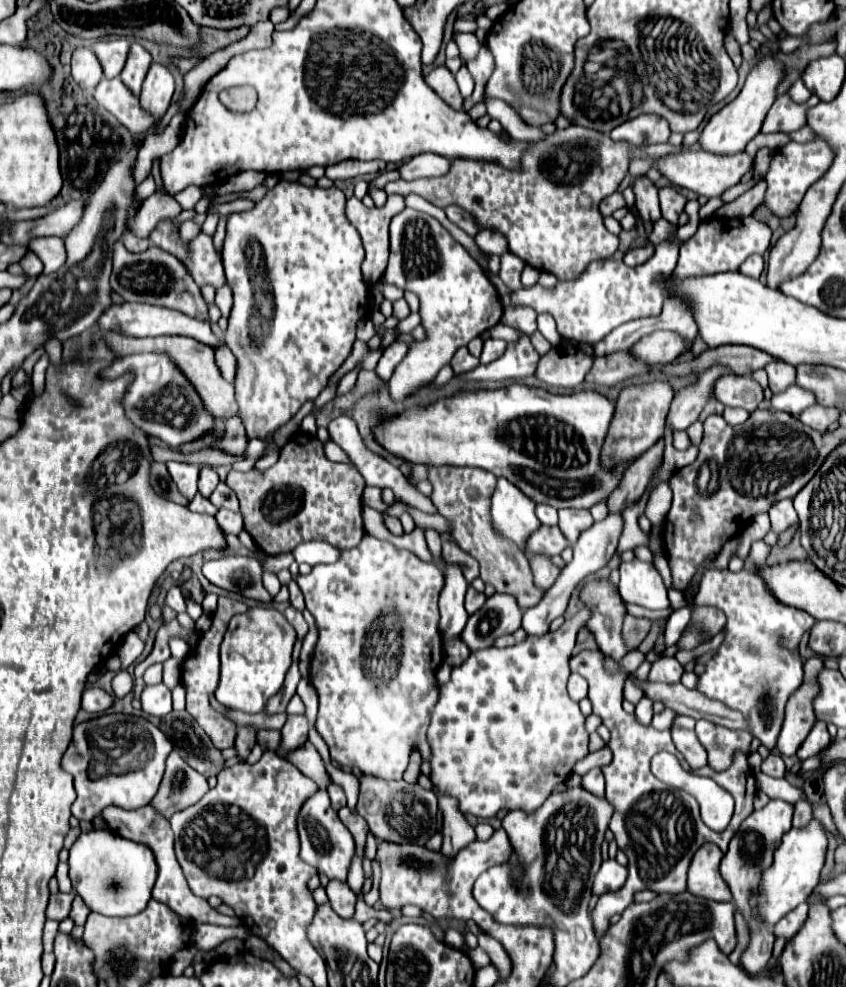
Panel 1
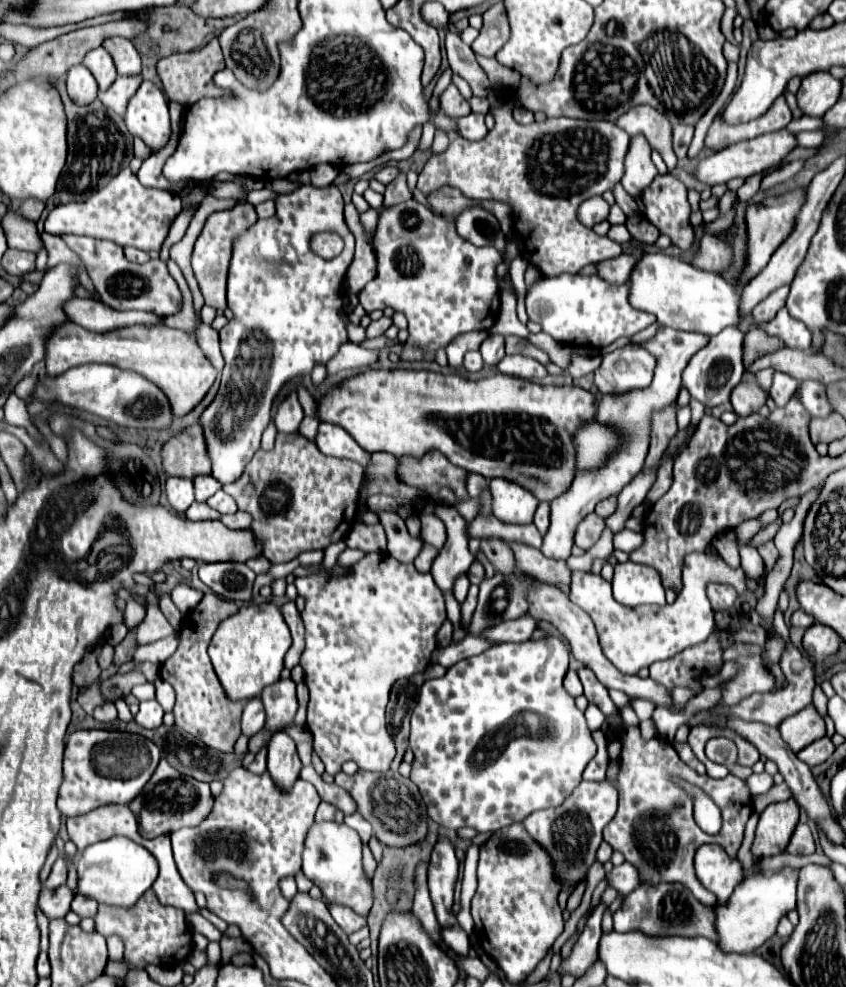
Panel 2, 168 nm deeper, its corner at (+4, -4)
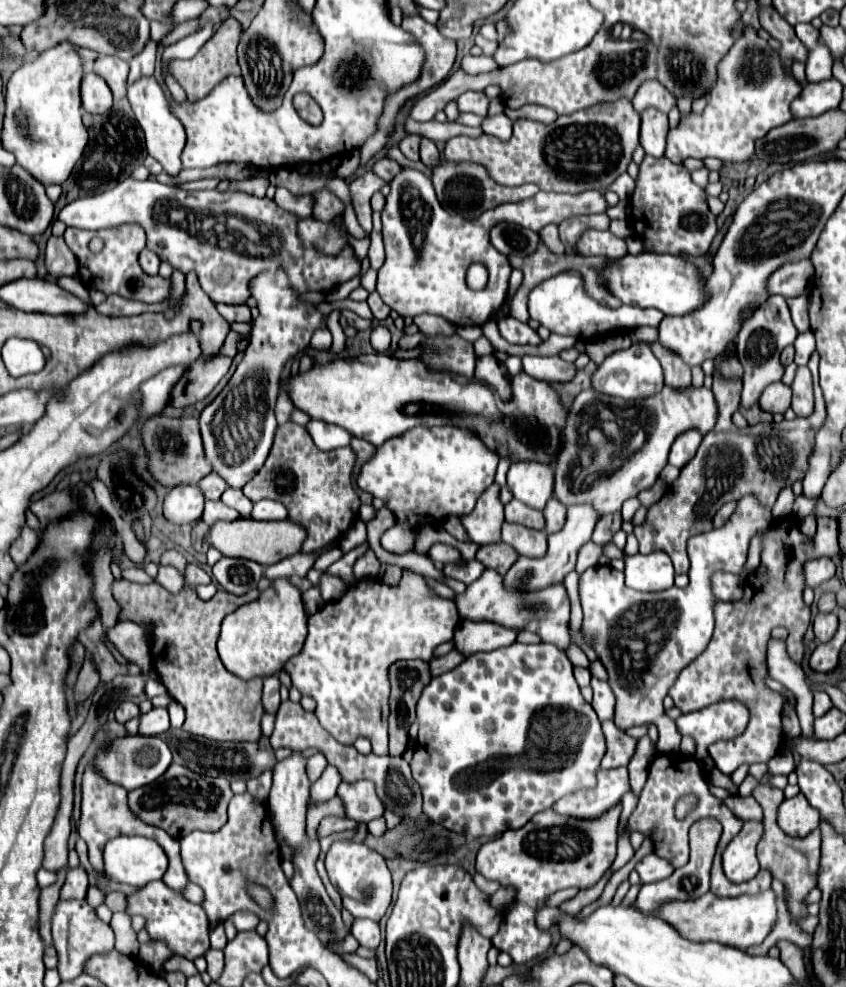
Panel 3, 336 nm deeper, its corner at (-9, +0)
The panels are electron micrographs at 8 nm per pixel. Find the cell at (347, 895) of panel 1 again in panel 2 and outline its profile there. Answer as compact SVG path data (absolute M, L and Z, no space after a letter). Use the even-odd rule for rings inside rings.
M329 905L329 911L331 911L335 923L337 923L337 925L347 933L347 935L351 935L351 933L355 933L355 931L359 931L359 929L363 929L363 927L367 925L367 921L365 921L363 917L355 915L349 907Z

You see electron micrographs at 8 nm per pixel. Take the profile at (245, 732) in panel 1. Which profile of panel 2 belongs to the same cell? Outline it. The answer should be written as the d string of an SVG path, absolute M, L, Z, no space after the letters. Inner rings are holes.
M261 697L247 701L245 711L243 711L243 719L241 719L243 735L253 737L259 729L263 729L263 723L265 723L265 709L261 703Z

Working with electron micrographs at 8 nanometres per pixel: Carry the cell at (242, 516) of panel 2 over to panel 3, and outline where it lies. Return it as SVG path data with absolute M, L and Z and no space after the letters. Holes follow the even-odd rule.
M262 499L262 501L256 501L254 503L254 509L250 513L250 519L256 519L256 521L280 521L280 519L286 519L286 507L272 501L272 499Z

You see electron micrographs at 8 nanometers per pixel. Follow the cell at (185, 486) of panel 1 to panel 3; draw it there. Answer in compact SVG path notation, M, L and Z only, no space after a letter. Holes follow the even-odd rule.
M198 485L172 487L164 499L164 515L172 523L192 523L202 517L204 495Z

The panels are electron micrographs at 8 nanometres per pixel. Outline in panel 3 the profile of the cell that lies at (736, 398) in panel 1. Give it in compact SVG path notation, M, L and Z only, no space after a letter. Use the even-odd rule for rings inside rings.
M778 381L768 385L762 391L758 405L762 411L768 411L768 413L784 413L790 407L790 397L792 397L792 389Z

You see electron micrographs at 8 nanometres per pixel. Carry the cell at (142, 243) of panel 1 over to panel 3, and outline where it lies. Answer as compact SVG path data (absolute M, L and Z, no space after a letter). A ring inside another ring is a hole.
M148 247L142 249L142 253L140 253L140 267L144 269L144 273L156 275L156 273L158 273L158 267L160 267L158 255L156 255L154 251L150 251Z

